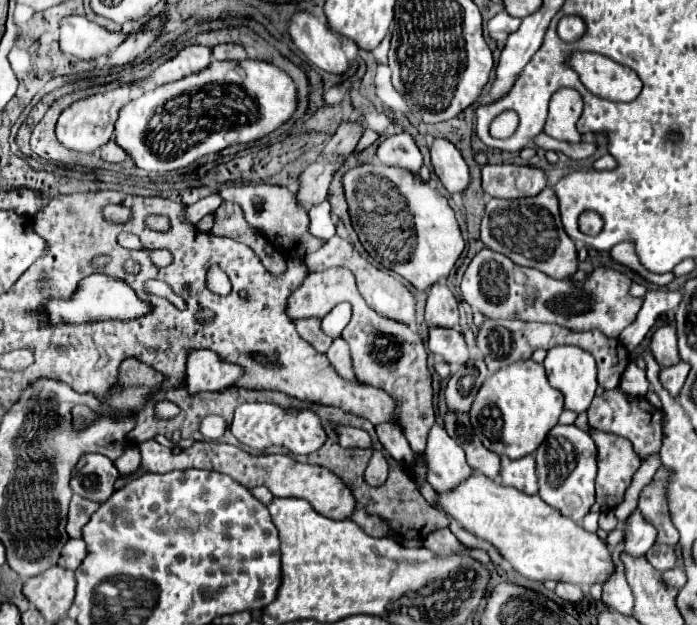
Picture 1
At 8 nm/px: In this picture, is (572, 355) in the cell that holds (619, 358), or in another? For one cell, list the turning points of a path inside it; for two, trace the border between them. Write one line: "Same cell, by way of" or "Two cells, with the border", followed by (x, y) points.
Two cells, with the border (547, 351), (561, 345), (580, 346), (580, 348), (592, 354), (594, 360), (596, 360), (597, 383), (599, 385)

